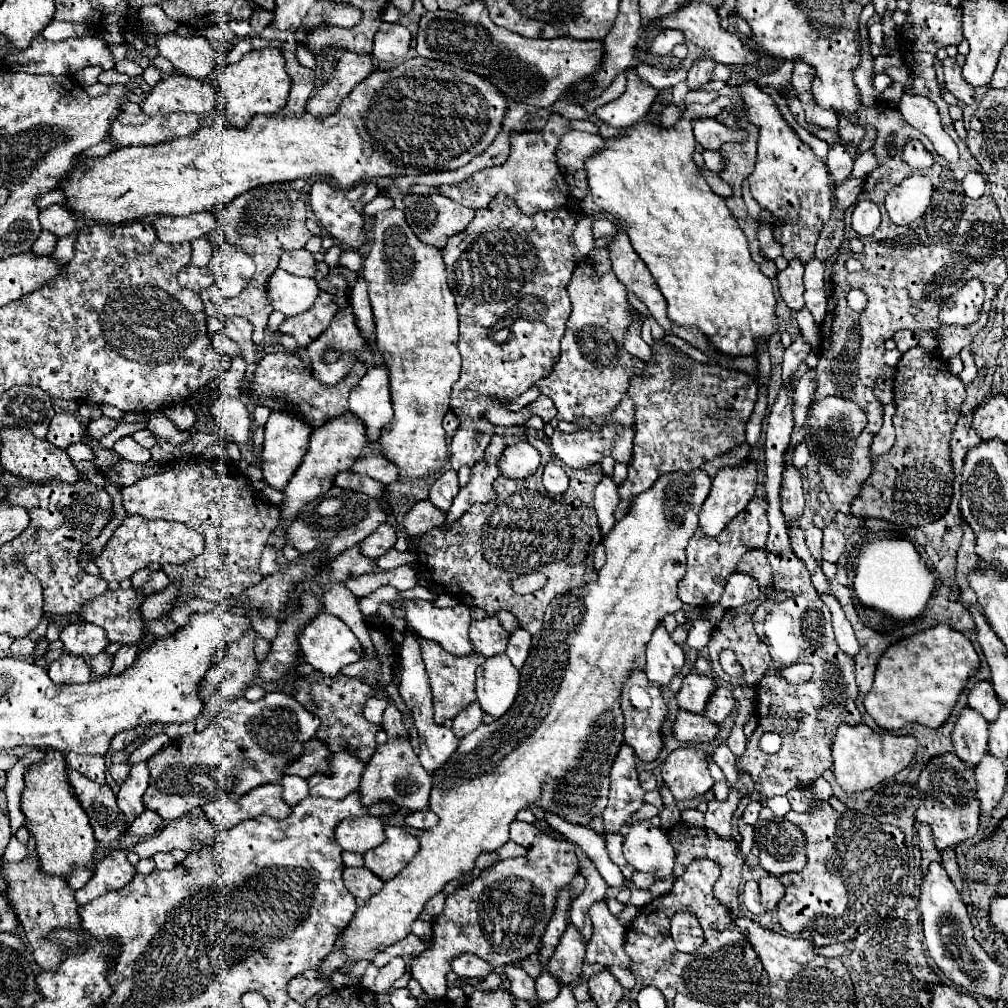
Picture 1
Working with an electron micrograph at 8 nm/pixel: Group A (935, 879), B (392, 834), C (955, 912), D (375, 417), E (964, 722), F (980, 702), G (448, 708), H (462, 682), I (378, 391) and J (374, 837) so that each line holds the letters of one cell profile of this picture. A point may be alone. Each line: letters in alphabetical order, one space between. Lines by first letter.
A C
B
D I
E
F
G H
J

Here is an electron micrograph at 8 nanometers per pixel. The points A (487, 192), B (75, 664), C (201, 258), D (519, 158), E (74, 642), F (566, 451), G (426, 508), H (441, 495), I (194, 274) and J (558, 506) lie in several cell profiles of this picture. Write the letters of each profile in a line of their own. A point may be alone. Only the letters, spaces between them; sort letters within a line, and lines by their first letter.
A D
B
C
E
F
G
H
I
J

